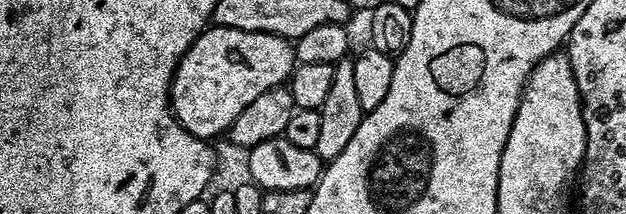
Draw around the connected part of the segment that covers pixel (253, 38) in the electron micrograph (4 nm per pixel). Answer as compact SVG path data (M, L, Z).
M209 26L180 60L172 79L170 107L176 121L199 140L220 138L228 127L266 90L281 87L296 67L293 41L278 34Z

